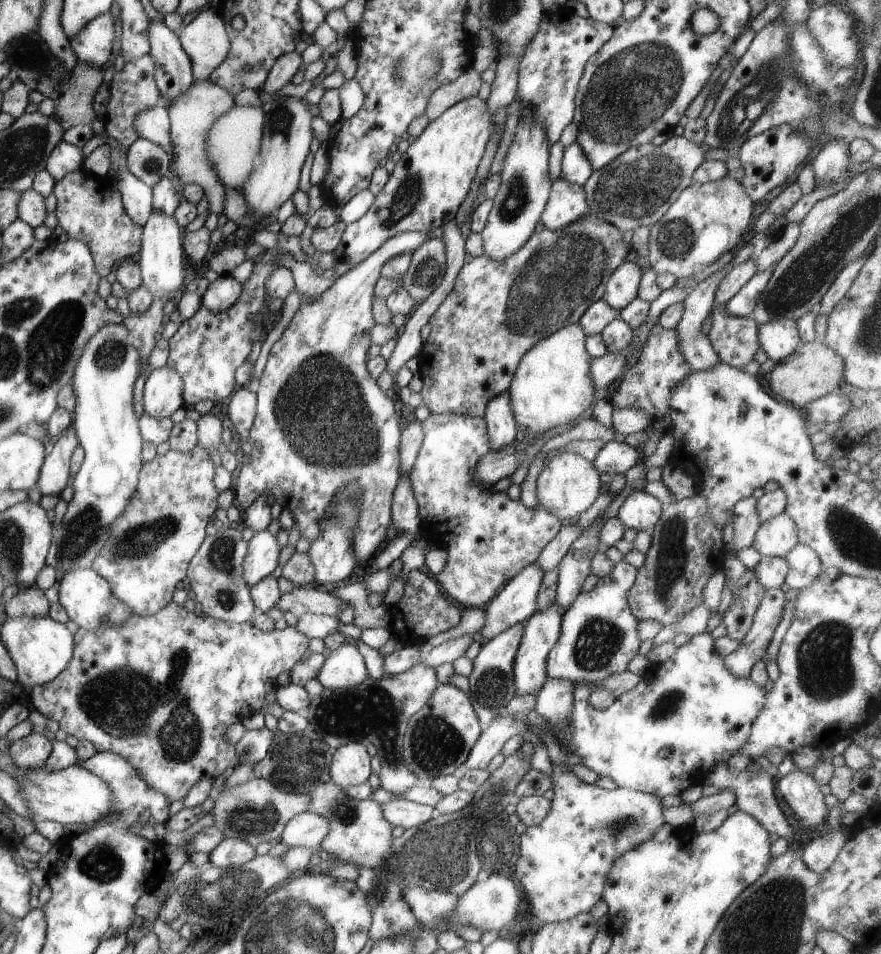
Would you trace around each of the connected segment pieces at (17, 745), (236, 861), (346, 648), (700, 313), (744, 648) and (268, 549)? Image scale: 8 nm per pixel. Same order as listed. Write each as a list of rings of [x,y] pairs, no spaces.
[[[31,731],[29,734],[18,738],[15,742],[12,742],[8,746],[8,754],[12,760],[14,766],[18,769],[35,768],[39,765],[43,765],[46,758],[52,749],[53,740],[47,739],[43,732]]]
[[[240,838],[223,839],[208,852],[208,865],[221,869],[241,866],[255,856],[254,848]]]
[[[349,641],[329,652],[316,679],[323,688],[344,689],[358,685],[366,676],[363,658],[357,647]]]
[[[728,263],[724,267],[715,269],[715,272],[703,277],[703,280],[700,280],[682,300],[682,315],[674,329],[676,330],[678,349],[692,371],[704,371],[720,362],[720,358],[715,354],[709,339],[701,333],[701,322],[705,320],[705,316],[713,307],[714,292],[719,281],[727,274],[730,268]]]
[[[767,589],[752,616],[752,623],[745,636],[734,649],[722,658],[723,666],[740,677],[749,677],[751,667],[762,658],[771,640],[775,626],[789,596],[781,589]]]
[[[268,529],[256,532],[248,540],[242,562],[242,577],[249,588],[275,570],[280,550],[281,547],[277,545],[275,535]]]

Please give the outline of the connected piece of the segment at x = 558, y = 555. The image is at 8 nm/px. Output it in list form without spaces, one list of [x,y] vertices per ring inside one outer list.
[[[569,523],[562,526],[559,532],[549,540],[539,553],[535,562],[539,565],[541,570],[549,570],[557,566],[558,562],[563,558],[567,552],[568,546],[583,532],[581,527]]]

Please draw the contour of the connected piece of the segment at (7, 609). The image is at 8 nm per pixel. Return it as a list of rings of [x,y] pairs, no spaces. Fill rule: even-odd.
[[[37,585],[17,591],[4,603],[4,614],[7,618],[16,616],[44,617],[50,603]]]

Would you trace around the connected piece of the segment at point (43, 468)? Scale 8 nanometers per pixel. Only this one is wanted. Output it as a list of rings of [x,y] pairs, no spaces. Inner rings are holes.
[[[71,424],[53,440],[51,452],[41,463],[35,484],[41,495],[59,496],[69,476],[70,458],[78,438]]]

